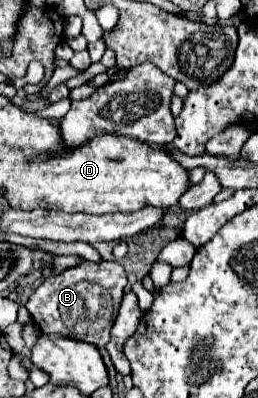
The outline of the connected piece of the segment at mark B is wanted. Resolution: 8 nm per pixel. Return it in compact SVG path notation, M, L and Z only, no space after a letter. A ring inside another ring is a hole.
M45 254L41 260L41 286L31 294L27 300L27 310L33 316L35 324L41 328L43 334L61 334L73 340L83 340L95 344L97 348L109 342L109 330L115 322L123 288L127 284L127 276L121 264L101 260L89 262L81 258L81 262L73 268L65 268L63 272L53 270L53 254Z

